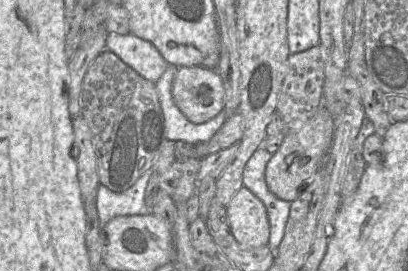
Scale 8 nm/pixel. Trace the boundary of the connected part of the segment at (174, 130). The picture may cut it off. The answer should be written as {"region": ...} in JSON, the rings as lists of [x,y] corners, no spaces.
{"region":[[[168,65],[162,76],[155,82],[160,106],[164,115],[165,137],[198,145],[207,143],[226,121],[223,110],[214,118],[202,124],[190,122],[176,106],[172,95],[172,84],[178,71],[175,65]]]}

